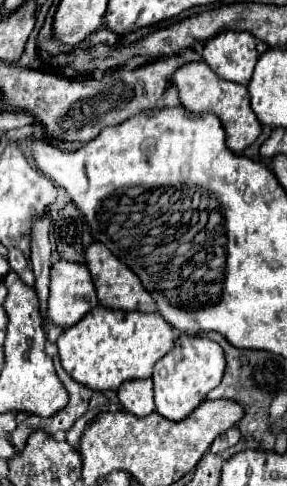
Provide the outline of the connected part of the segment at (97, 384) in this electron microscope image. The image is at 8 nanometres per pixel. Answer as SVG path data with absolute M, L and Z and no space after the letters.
M104 306L92 308L80 322L58 338L62 368L80 384L94 390L116 390L122 382L150 378L154 364L174 348L174 328L158 312L126 312Z

